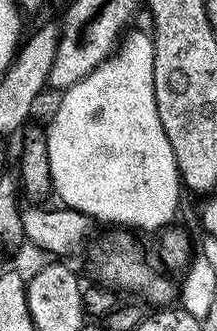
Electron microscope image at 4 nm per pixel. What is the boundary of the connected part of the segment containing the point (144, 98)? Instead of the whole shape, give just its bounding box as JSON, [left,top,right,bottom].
[46,29,182,232]

